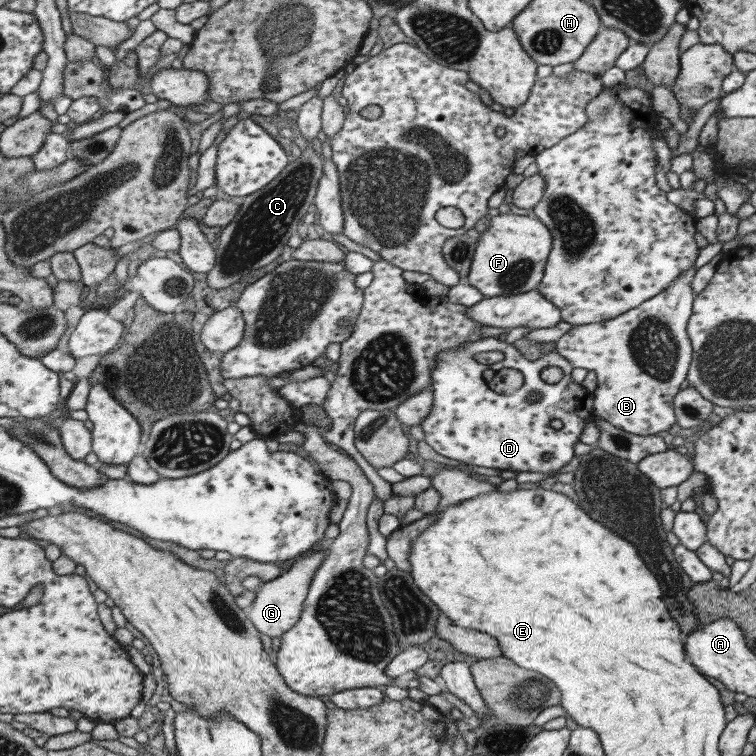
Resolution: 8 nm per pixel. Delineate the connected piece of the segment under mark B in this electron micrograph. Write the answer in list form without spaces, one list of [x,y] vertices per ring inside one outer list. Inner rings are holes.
[[[695,267],[688,268],[665,290],[615,318],[572,325],[554,342],[555,353],[565,358],[571,367],[595,373],[594,417],[637,436],[657,435],[676,423],[672,402],[686,379],[692,358],[686,322],[694,297],[690,278],[695,271]]]

